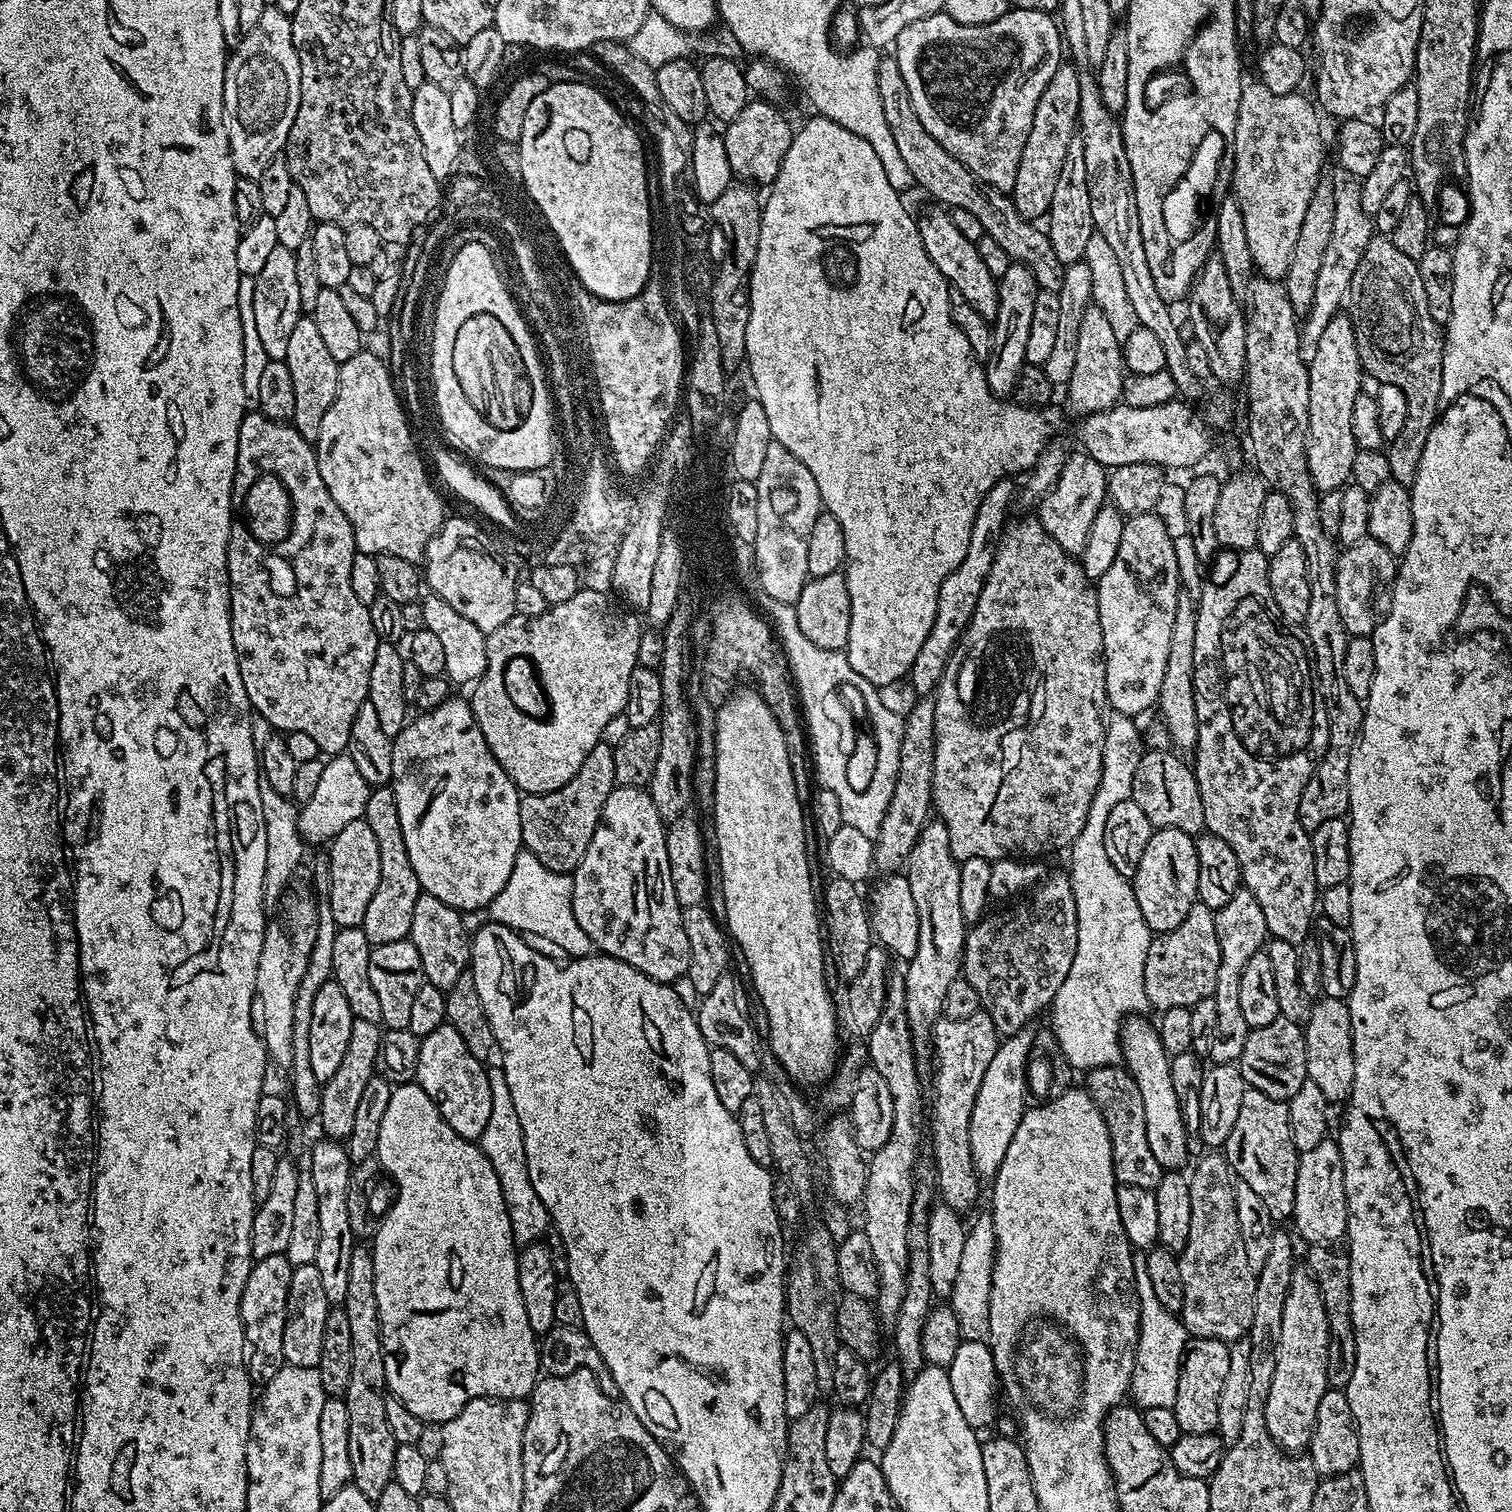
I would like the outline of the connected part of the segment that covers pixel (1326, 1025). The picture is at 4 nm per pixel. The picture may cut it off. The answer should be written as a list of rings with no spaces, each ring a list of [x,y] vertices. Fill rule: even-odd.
[[[1329,996],[1317,999],[1311,1005],[1303,1030],[1308,1079],[1313,1080],[1322,1089],[1322,1094],[1326,1094],[1329,1102],[1347,1101],[1354,1086],[1354,1042],[1347,1003]]]

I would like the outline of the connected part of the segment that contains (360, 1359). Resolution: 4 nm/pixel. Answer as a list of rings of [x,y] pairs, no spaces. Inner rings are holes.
[[[368,1246],[353,1247],[350,1254],[350,1279],[343,1305],[350,1321],[351,1347],[350,1382],[342,1399],[350,1410],[350,1466],[352,1484],[366,1498],[375,1501],[388,1484],[393,1483],[394,1450],[397,1443],[386,1423],[386,1382],[384,1347],[380,1337],[378,1298],[374,1294],[374,1258]]]

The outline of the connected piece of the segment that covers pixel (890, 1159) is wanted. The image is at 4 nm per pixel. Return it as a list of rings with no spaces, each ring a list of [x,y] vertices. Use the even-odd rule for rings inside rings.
[[[900,974],[888,977],[886,1002],[882,1006],[882,1018],[866,1038],[870,1066],[882,1074],[894,1101],[894,1126],[890,1138],[868,1160],[866,1190],[862,1197],[864,1224],[862,1230],[870,1238],[874,1250],[874,1262],[878,1266],[880,1285],[874,1308],[881,1317],[895,1318],[906,1294],[908,1273],[908,1231],[910,1230],[910,1206],[916,1189],[916,1151],[920,1148],[920,1119],[926,1116],[926,1092],[920,1089],[920,1072],[916,1053],[912,1050],[912,1031],[906,1014],[906,990]]]

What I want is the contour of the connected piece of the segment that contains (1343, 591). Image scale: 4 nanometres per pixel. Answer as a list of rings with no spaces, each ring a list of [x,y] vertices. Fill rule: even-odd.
[[[1365,538],[1363,540],[1358,541],[1356,544],[1347,545],[1347,547],[1345,547],[1343,549],[1343,551],[1341,551],[1339,553],[1339,555],[1337,555],[1337,558],[1336,558],[1336,589],[1338,590],[1338,610],[1342,614],[1342,626],[1346,626],[1346,630],[1348,631],[1349,637],[1372,636],[1372,634],[1375,632],[1376,626],[1378,623],[1378,612],[1377,612],[1377,616],[1376,616],[1376,579],[1385,580],[1385,582],[1391,582],[1391,581],[1395,580],[1397,571],[1398,571],[1397,557],[1395,555],[1392,555],[1392,553],[1390,552],[1390,550],[1388,550],[1386,548],[1386,546],[1380,544],[1378,541],[1373,540],[1371,538]]]

